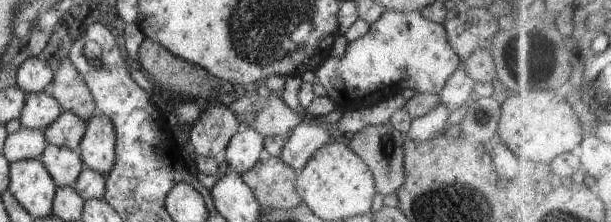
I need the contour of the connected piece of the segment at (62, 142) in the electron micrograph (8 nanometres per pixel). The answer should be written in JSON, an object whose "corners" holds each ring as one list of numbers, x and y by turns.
{"corners":[[62,112,53,124,47,124,47,128,44,128,43,132,49,145,77,149,86,126,87,123,79,116,75,116,73,112]]}

